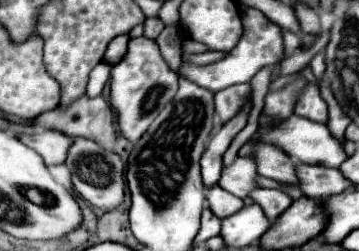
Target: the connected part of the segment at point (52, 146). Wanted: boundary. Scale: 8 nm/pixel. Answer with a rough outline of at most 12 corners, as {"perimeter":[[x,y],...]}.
{"perimeter":[[58,131],[18,133],[46,165],[64,163],[70,145]]}

